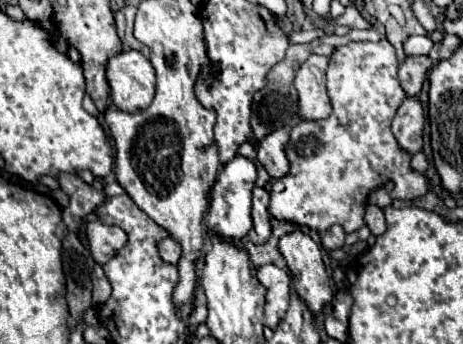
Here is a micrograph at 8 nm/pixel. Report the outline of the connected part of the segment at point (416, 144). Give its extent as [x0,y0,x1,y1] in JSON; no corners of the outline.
[393,97,423,155]

